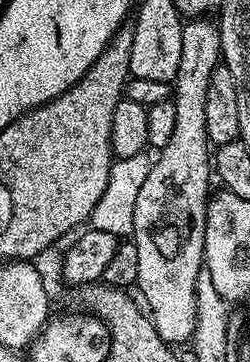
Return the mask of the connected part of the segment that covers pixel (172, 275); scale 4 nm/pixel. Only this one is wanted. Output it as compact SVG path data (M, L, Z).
M191 18L184 23L181 30L181 63L177 65L177 74L173 81L173 99L175 109L177 110L177 123L173 129L173 135L169 138L169 143L164 148L158 149L149 170L148 178L142 183L141 190L138 191L137 204L133 208L133 243L137 246L137 289L139 288L140 292L138 292L138 295L141 297L146 311L151 317L157 334L169 346L176 346L175 344L179 344L178 346L186 345L192 339L195 319L197 318L197 294L195 291L197 290L198 272L205 268L205 261L203 259L205 218L207 217L207 202L213 192L213 187L211 188L211 180L213 184L213 148L208 141L207 130L205 128L205 93L209 90L209 74L213 74L213 70L220 67L222 54L223 43L221 42L219 25L214 19Z

